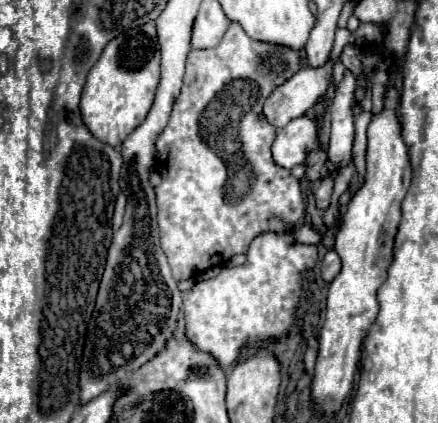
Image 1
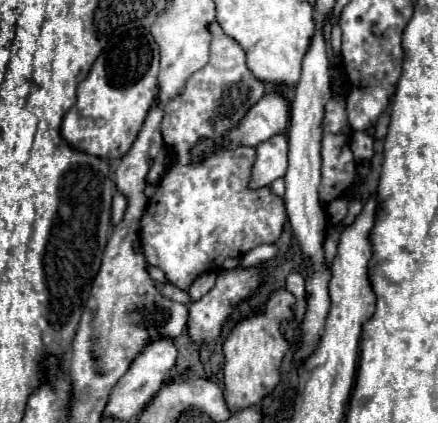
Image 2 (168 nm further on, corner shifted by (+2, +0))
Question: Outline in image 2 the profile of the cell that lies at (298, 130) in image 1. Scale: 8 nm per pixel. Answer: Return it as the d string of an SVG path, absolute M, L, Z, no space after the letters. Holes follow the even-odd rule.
M274 135L272 139L256 147L256 161L252 165L250 189L260 189L270 185L274 179L286 175L288 167L288 139L286 135Z

